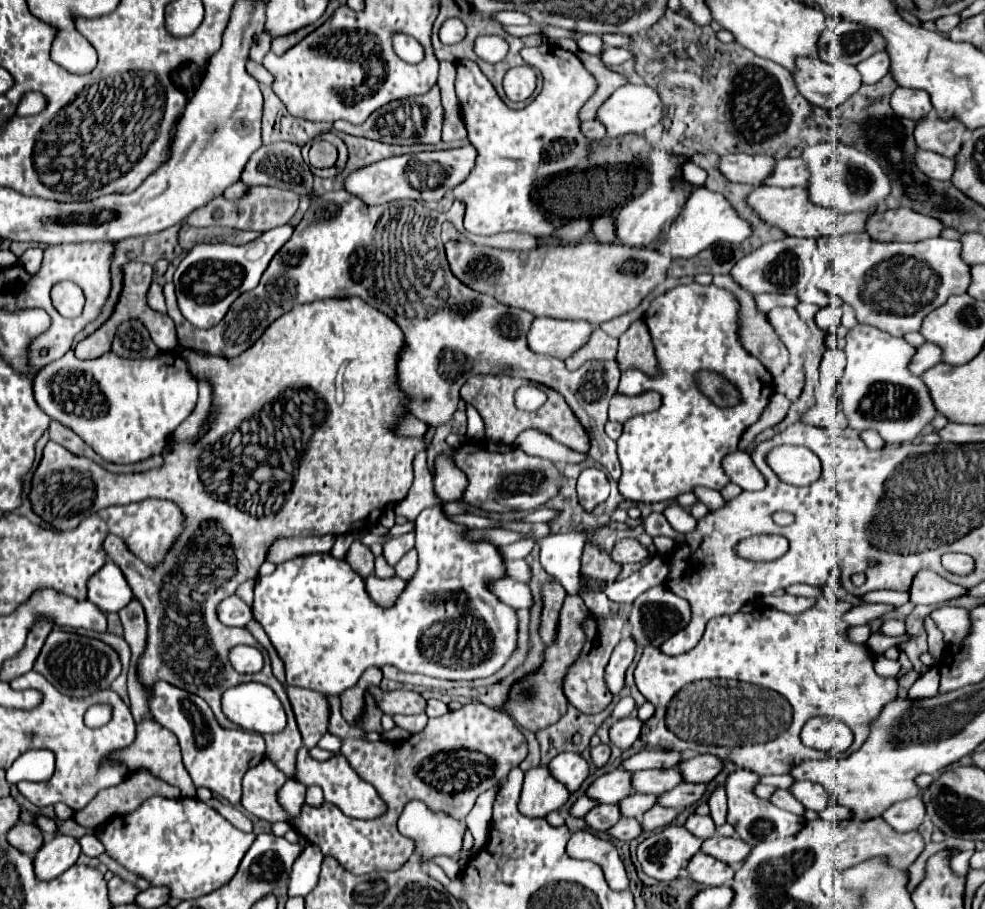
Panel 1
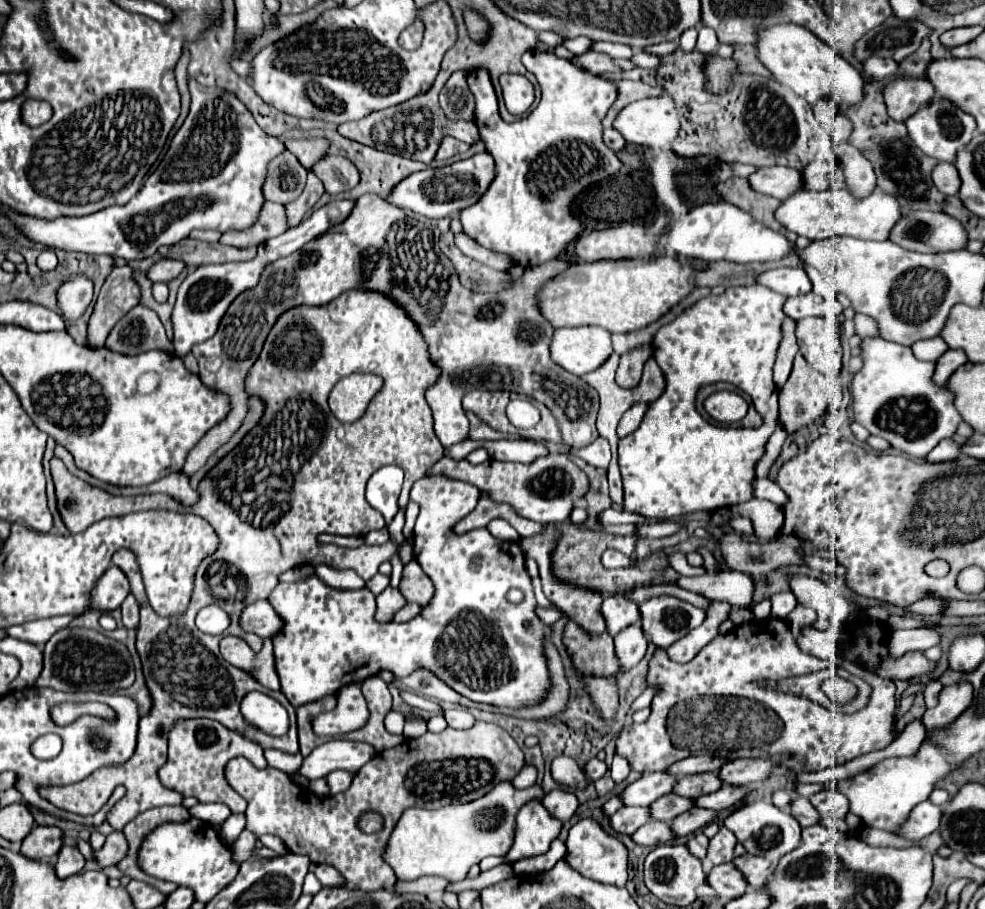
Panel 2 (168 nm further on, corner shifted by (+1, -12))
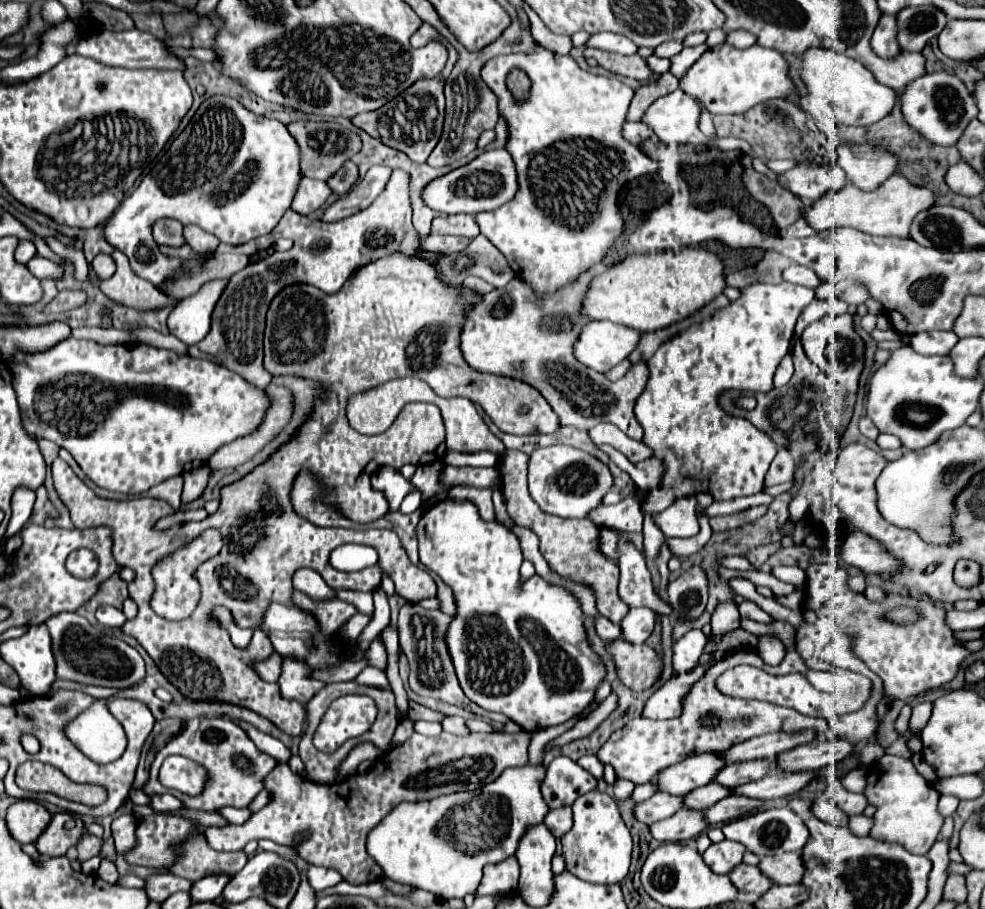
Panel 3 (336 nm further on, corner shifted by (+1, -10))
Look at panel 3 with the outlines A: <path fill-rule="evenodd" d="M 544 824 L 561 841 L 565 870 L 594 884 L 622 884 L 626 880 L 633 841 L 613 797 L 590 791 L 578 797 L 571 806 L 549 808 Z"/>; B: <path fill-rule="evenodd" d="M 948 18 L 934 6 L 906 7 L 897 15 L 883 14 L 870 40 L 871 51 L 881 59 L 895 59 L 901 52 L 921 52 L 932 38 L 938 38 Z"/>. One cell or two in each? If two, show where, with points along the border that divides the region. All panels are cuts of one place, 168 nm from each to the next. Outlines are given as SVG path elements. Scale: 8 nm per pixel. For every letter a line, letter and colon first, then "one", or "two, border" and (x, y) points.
A: two, border (571, 806), (572, 826), (560, 839)
B: two, border (895, 16), (894, 39), (901, 51)

